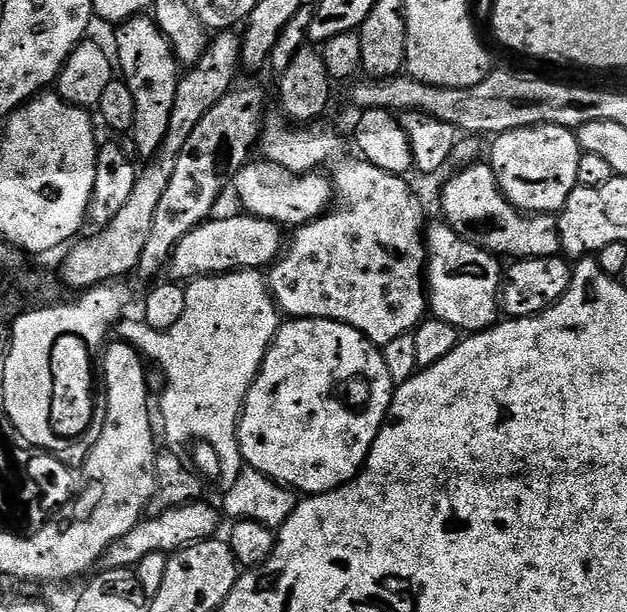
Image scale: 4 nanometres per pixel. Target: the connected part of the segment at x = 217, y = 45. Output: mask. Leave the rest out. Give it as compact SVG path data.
M230 30L217 33L211 39L203 58L181 77L166 138L163 139L162 146L155 155L145 163L147 165L144 168L142 166L137 173L130 200L116 213L112 221L96 232L98 234L84 240L77 239L67 249L69 252L64 260L64 276L62 275L63 283L67 287L69 284L70 287L76 288L75 290L87 290L99 284L117 281L124 277L122 275L130 271L134 272L139 267L142 249L146 246L153 226L154 212L158 208L162 194L166 192L170 178L173 177L178 154L182 152L182 147L186 146L186 141L198 122L235 85L234 78L238 70L240 71L242 61L240 59L241 39L234 35L236 34Z

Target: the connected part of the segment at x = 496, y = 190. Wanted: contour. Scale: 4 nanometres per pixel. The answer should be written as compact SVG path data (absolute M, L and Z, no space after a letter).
M473 163L467 170L461 171L464 172L461 176L456 176L453 180L445 182L444 193L440 196L440 208L444 211L443 223L449 224L466 242L470 242L479 248L485 248L487 252L500 258L512 256L508 258L529 260L530 258L557 255L560 252L560 225L557 217L552 214L525 214L519 212L500 193L500 187L496 181L496 176L492 172L491 163L480 163Z

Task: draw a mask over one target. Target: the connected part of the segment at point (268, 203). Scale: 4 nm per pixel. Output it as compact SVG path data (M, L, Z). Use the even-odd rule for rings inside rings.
M249 162L236 173L234 177L234 188L236 184L236 196L240 199L240 204L245 213L249 216L257 216L263 220L272 220L275 224L281 226L299 226L302 224L309 224L311 220L317 220L320 216L325 215L333 207L334 193L329 177L321 174L319 171L311 172L309 174L295 174L288 172L284 168L278 167L276 164L269 164L267 162Z

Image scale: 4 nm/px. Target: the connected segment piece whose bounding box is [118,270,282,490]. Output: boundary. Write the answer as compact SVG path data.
M241 270L239 272L226 272L214 276L202 276L199 280L191 281L184 288L184 293L186 294L186 310L182 314L182 318L178 318L178 322L174 322L174 326L170 326L170 330L159 332L147 326L131 328L128 322L124 322L118 328L118 332L120 331L119 339L125 344L131 344L140 353L141 357L147 358L149 361L152 359L164 371L164 376L168 379L168 385L164 388L164 397L160 400L160 416L164 419L164 436L172 443L169 445L180 446L176 444L189 443L188 445L191 445L193 442L203 442L214 446L214 450L218 450L218 458L220 459L218 483L224 487L224 490L230 490L241 472L245 471L246 468L244 455L240 452L240 440L236 436L236 430L240 423L242 409L244 407L244 399L248 396L248 391L251 390L252 384L260 372L260 367L264 364L264 356L268 352L268 348L272 345L272 339L275 338L276 331L280 329L282 313L276 307L276 301L272 299L272 292L268 288L267 279L256 270Z

